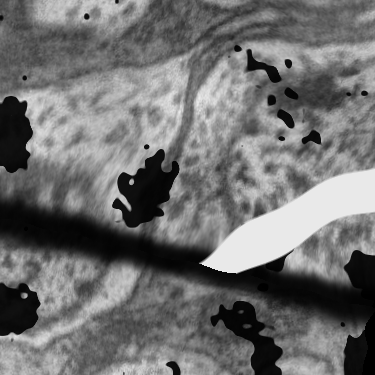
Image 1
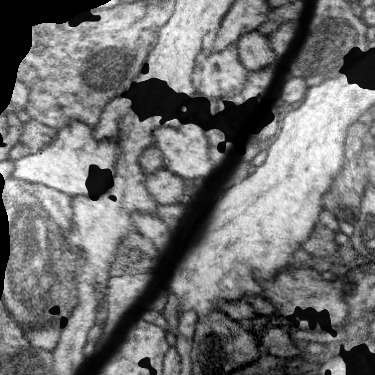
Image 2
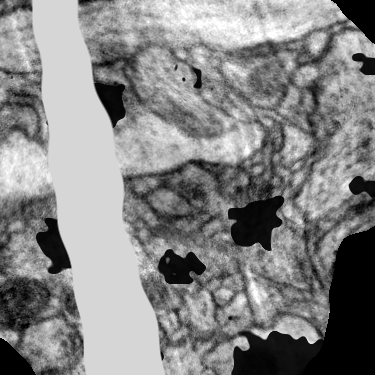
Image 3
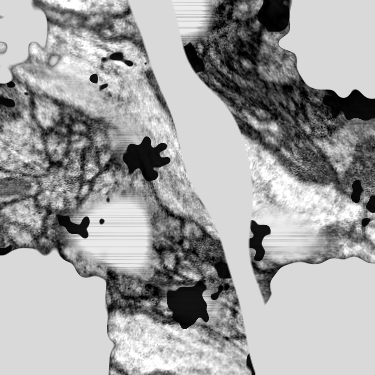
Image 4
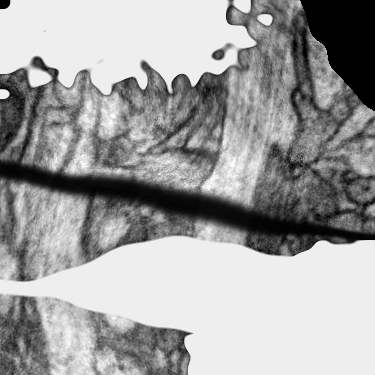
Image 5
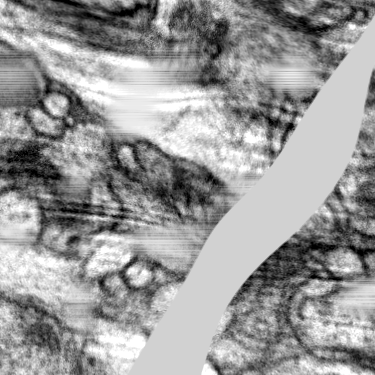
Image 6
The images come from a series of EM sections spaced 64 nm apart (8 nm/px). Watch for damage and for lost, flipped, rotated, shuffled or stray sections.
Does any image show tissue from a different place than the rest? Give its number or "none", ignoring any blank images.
1

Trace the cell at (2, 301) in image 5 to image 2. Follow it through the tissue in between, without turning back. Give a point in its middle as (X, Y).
(78, 164)

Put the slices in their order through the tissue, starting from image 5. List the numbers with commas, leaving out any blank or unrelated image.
5, 4, 2, 6, 3

